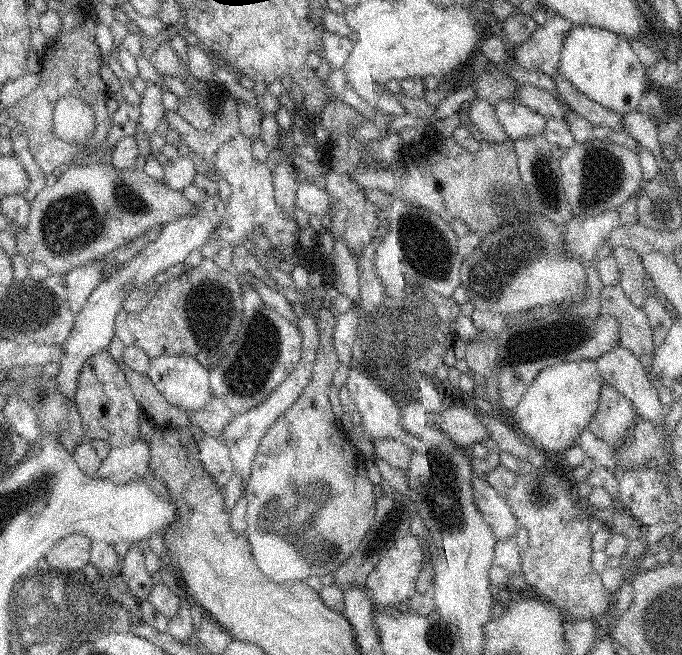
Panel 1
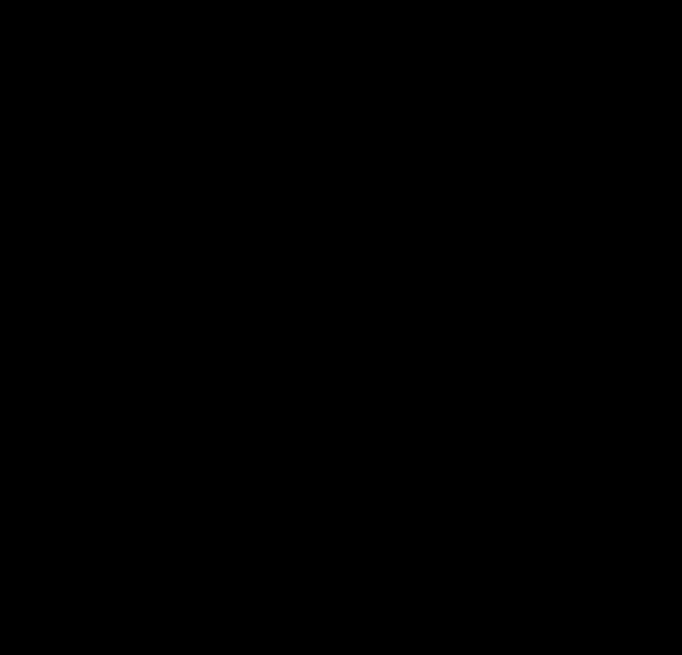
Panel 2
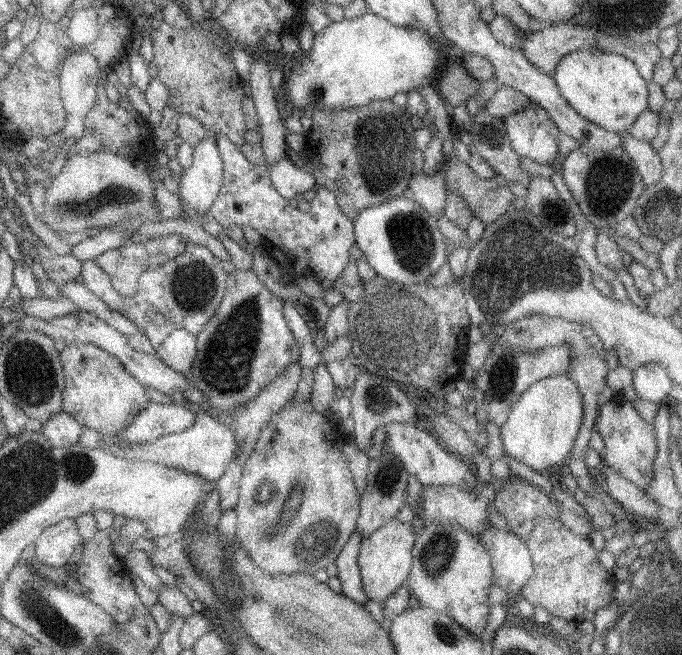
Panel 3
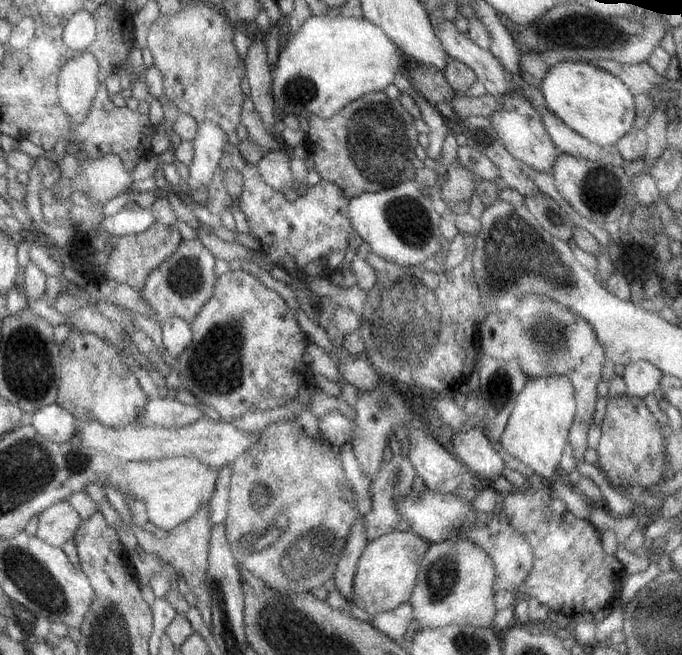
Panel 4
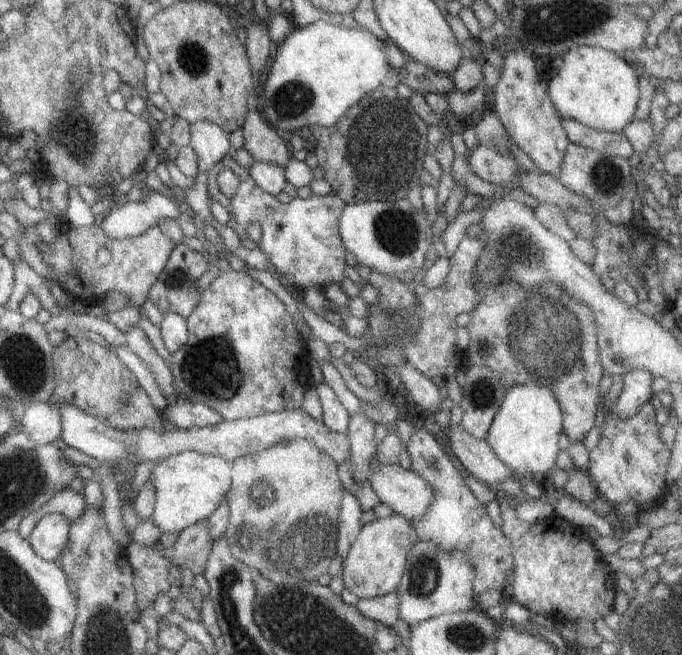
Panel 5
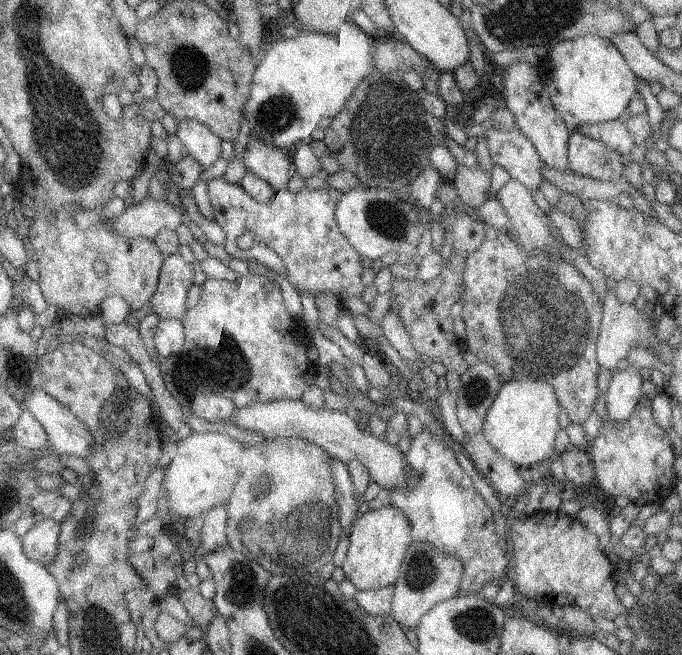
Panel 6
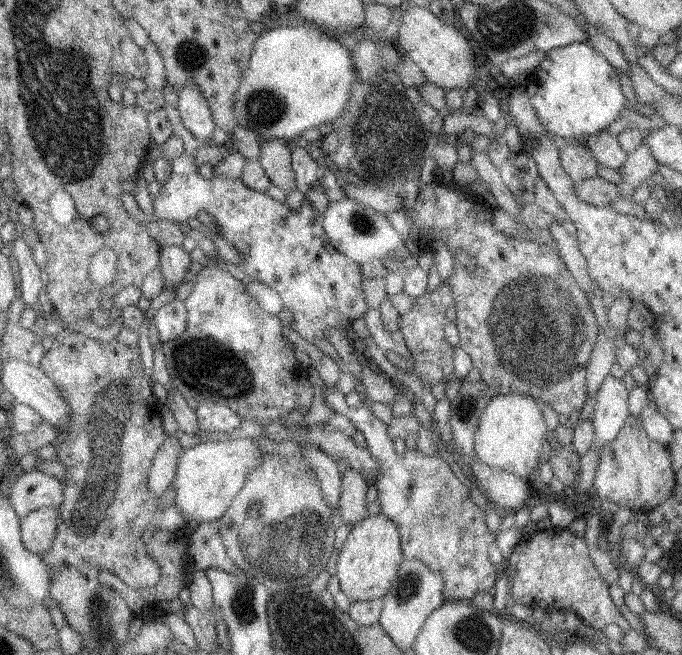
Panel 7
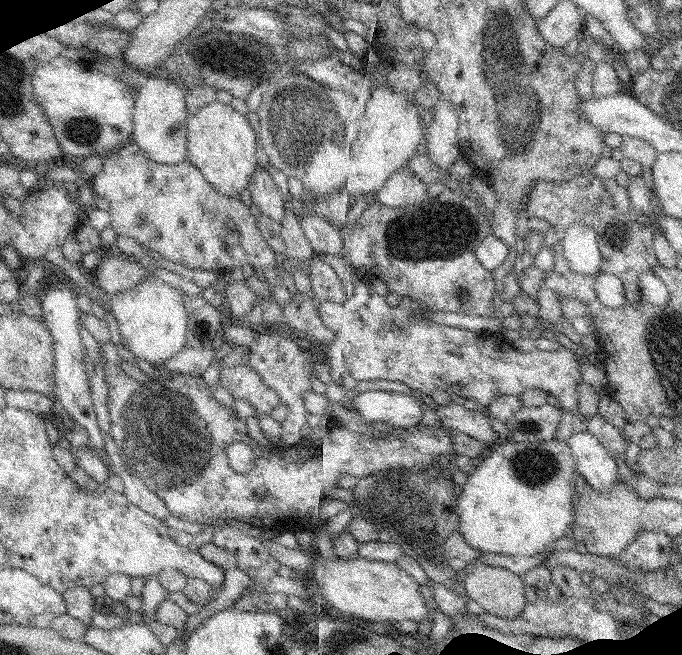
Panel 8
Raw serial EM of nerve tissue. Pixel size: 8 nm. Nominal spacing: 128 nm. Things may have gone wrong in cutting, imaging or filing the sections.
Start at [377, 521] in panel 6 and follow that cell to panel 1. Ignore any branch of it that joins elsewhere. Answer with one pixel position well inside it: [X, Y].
[392, 581]

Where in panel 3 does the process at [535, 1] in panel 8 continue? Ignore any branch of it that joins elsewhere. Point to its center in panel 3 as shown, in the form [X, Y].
[53, 547]

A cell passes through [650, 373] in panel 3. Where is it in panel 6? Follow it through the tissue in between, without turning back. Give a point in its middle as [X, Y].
[624, 390]

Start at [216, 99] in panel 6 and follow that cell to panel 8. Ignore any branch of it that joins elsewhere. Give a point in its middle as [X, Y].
[607, 521]

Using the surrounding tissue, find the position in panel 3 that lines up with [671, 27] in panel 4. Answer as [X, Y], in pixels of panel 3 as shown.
[681, 8]

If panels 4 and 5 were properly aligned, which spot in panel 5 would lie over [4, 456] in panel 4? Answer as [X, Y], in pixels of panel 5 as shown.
[3, 462]

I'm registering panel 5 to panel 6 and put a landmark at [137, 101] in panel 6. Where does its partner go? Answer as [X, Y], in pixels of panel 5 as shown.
[140, 91]

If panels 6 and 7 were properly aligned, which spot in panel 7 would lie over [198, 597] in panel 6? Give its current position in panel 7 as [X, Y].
[195, 607]

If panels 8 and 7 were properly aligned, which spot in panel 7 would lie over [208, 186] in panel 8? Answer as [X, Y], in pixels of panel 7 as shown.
[397, 532]

